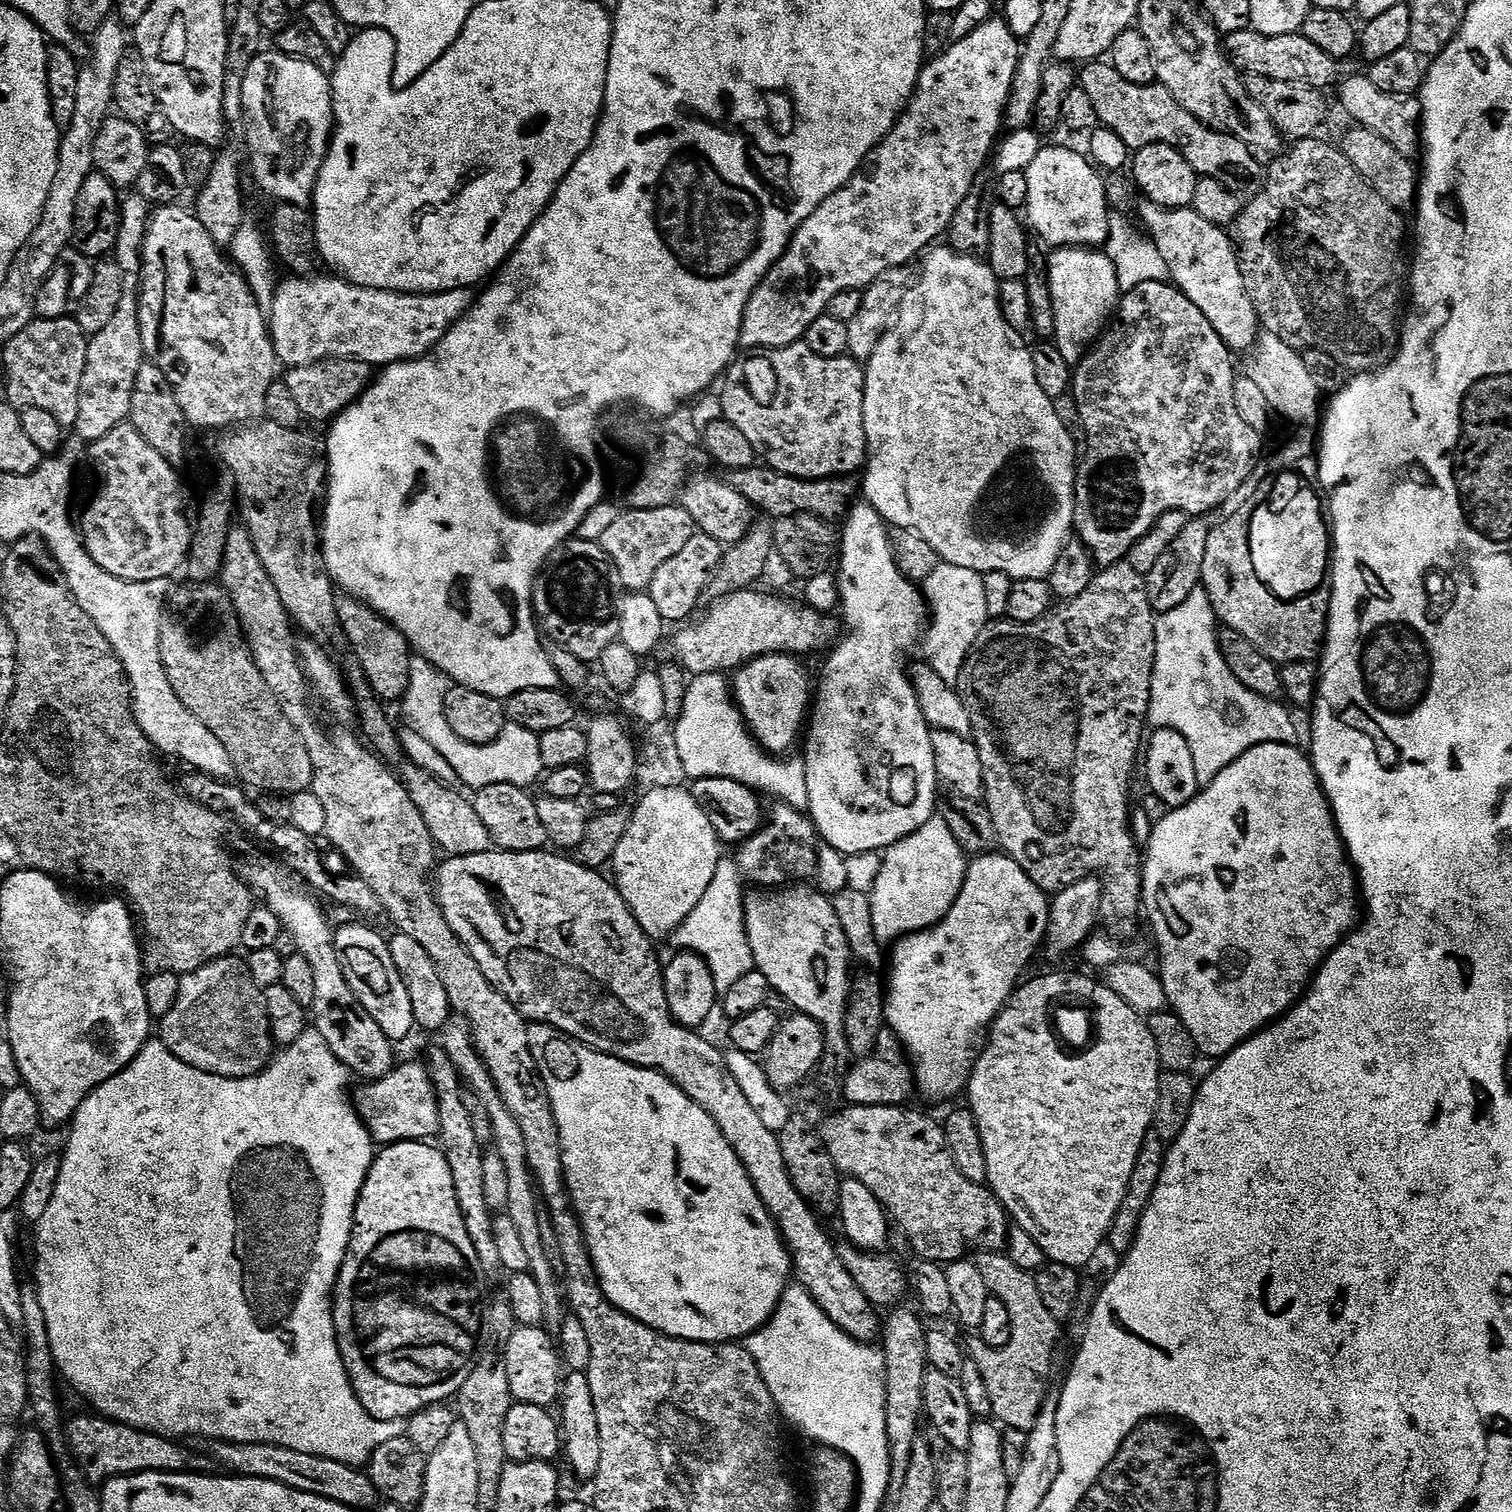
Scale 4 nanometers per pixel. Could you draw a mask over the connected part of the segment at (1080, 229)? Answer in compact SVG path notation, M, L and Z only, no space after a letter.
M1041 147L1038 158L1030 162L1023 177L1024 184L1028 187L1028 220L1032 223L1031 231L1041 236L1046 243L1057 248L1091 248L1103 245L1108 238L1108 217L1110 207L1103 186L1103 175L1094 167L1091 159L1082 151L1075 152L1072 148Z

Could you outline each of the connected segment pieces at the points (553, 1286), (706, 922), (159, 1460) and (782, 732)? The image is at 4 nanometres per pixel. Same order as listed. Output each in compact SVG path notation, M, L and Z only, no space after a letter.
M463 1018L449 1019L440 1029L438 1039L440 1039L439 1051L443 1052L449 1062L452 1063L453 1070L457 1072L460 1080L466 1085L467 1091L476 1092L481 1106L484 1107L485 1114L488 1115L489 1122L492 1123L492 1136L496 1139L494 1152L495 1155L502 1158L510 1178L506 1215L514 1222L514 1227L518 1230L518 1238L522 1240L523 1249L528 1251L531 1264L530 1271L541 1291L542 1302L546 1311L544 1315L545 1327L552 1332L559 1331L562 1320L566 1315L566 1306L559 1277L550 1268L549 1259L546 1258L545 1251L542 1250L541 1235L538 1234L538 1212L542 1204L538 1199L538 1189L532 1179L532 1172L528 1168L526 1142L522 1138L522 1130L518 1130L518 1122L514 1122L510 1110L506 1110L506 1106L496 1089L496 1083L493 1082L487 1066L484 1065L484 1060L478 1054L476 1043L472 1041L472 1029L468 1027L468 1021Z
M721 859L716 868L702 902L690 910L687 918L676 927L670 937L670 943L676 950L691 950L708 963L712 981L717 993L724 993L742 978L742 974L753 971L752 951L748 946L748 936L744 933L743 904L746 895L746 881L742 869L735 859Z
M99 1414L92 1416L76 1416L67 1421L66 1443L71 1455L76 1455L79 1471L93 1485L100 1486L116 1476L133 1476L135 1472L191 1472L193 1474L204 1474L209 1471L210 1460L207 1455L199 1456L188 1448L183 1448L183 1443L167 1436L159 1436L153 1432L139 1432L129 1424L119 1424L117 1420L107 1419Z
M777 654L774 656L757 656L754 660L749 660L747 664L735 669L734 675L736 677L731 677L730 680L730 692L734 697L734 703L737 708L740 710L740 715L748 729L752 734L753 740L756 741L757 744L760 745L761 748L764 749L765 753L768 754L784 754L788 747L791 746L792 743L796 740L796 735L801 735L802 729L806 724L806 717L810 712L810 688L808 692L808 676L804 673L804 668L799 664L797 657L792 654Z

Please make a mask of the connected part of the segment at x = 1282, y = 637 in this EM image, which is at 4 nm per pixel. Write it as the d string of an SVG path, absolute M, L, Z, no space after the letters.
M1244 512L1230 514L1219 521L1221 524L1209 531L1206 538L1206 562L1202 562L1202 587L1210 598L1217 621L1228 627L1229 633L1241 640L1250 642L1268 659L1278 666L1294 662L1312 662L1321 655L1322 645L1328 630L1328 603L1332 597L1327 587L1321 586L1308 596L1297 600L1279 600L1259 578L1251 565L1251 552L1248 549L1249 517Z

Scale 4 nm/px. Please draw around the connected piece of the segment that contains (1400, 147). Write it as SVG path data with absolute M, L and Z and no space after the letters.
M1360 74L1339 83L1340 104L1343 110L1359 127L1368 128L1378 134L1384 141L1390 142L1394 150L1403 157L1413 159L1420 150L1420 130L1418 123L1423 115L1423 108L1417 95L1386 94L1378 86L1374 86L1367 75Z

